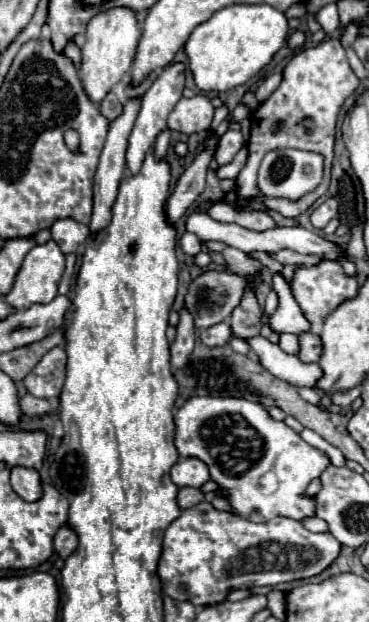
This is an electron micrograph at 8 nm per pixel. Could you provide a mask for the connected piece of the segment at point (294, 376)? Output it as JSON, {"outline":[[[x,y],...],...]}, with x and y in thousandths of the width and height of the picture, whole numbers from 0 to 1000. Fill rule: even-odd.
{"outline":[[[683,542],[667,545],[688,568],[705,574],[705,584],[753,609],[770,609],[802,622],[851,622],[856,609],[867,609],[867,590],[856,584],[813,584],[802,571],[770,571],[753,555],[732,551],[726,545]]]}

